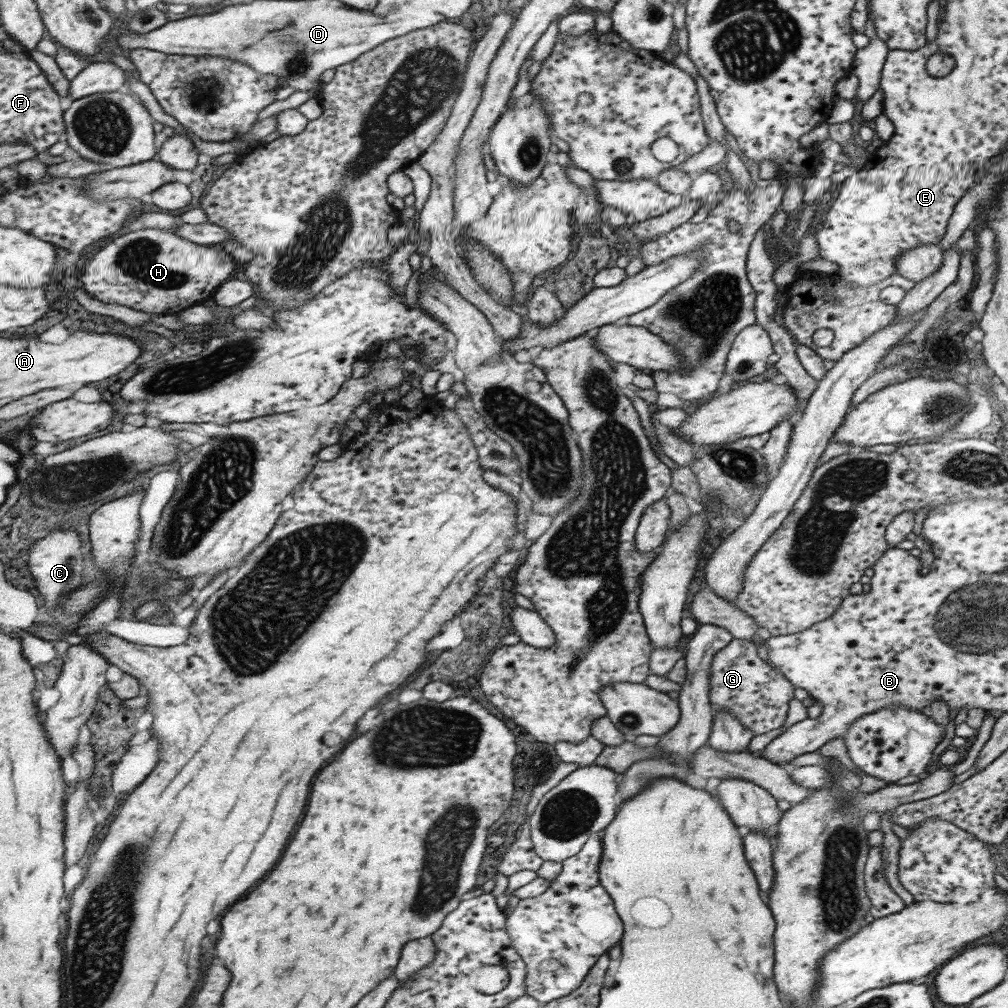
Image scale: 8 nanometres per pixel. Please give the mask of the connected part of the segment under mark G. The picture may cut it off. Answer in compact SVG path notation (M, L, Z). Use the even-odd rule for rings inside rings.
M732 638L713 655L708 674L708 697L713 714L729 711L752 736L781 727L794 690L794 686L765 659L761 648L751 641Z

